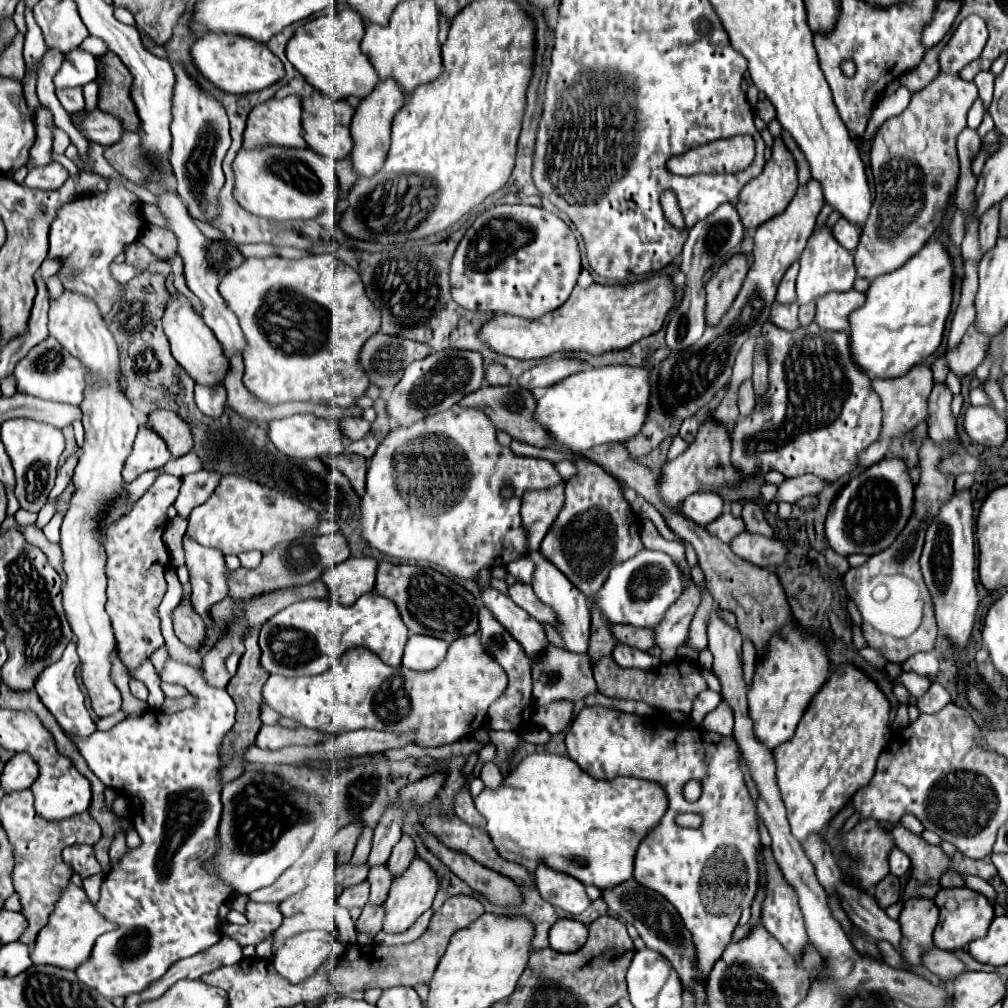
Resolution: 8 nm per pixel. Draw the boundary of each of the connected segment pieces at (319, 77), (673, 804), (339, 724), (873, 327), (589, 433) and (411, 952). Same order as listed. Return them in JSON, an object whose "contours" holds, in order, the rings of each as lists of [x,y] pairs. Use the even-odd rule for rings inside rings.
{"contours":[[[[344,8],[338,14],[320,16],[300,26],[286,46],[286,56],[292,66],[308,80],[308,84],[316,86],[316,90],[330,96],[332,100],[342,100],[346,96],[362,98],[370,94],[370,90],[374,90],[376,82],[380,80],[374,66],[360,50],[362,36],[362,16],[354,8]]],[[[584,706],[566,734],[568,756],[576,760],[576,764],[590,776],[602,778],[602,780],[612,780],[618,776],[634,776],[634,778],[656,782],[664,788],[668,796],[668,810],[666,810],[666,816],[662,816],[662,820],[656,826],[652,826],[646,838],[640,842],[634,858],[634,878],[642,886],[662,894],[680,912],[686,928],[692,932],[692,938],[696,942],[698,968],[704,974],[712,970],[714,962],[722,956],[724,948],[730,944],[732,932],[740,920],[740,914],[746,906],[752,904],[758,888],[756,864],[758,864],[760,836],[756,828],[756,808],[744,784],[744,776],[738,766],[736,742],[732,740],[734,740],[732,736],[724,738],[700,728],[686,730],[682,726],[664,726],[654,718],[640,718],[620,710],[610,710],[604,706]],[[692,778],[702,782],[702,796],[698,802],[688,802],[684,798],[684,784]],[[684,812],[702,814],[704,824],[698,830],[680,826],[676,822],[676,816]],[[710,872],[714,872],[712,888],[704,888],[704,878]]],[[[472,634],[468,638],[460,638],[452,642],[444,662],[438,668],[428,672],[416,672],[404,666],[392,668],[384,664],[368,648],[352,648],[352,650],[346,650],[340,664],[332,666],[328,672],[320,676],[284,678],[284,676],[272,674],[262,688],[262,696],[270,708],[280,712],[282,716],[288,716],[300,722],[306,728],[322,730],[334,736],[342,732],[350,732],[350,730],[360,730],[360,728],[374,728],[374,730],[384,730],[394,734],[414,732],[414,744],[428,748],[428,746],[442,746],[442,744],[452,744],[462,740],[469,734],[476,718],[482,719],[481,727],[483,727],[487,722],[488,706],[506,690],[506,682],[508,678],[504,670],[500,670],[494,658],[484,654],[480,640]]],[[[926,242],[920,254],[910,258],[900,270],[876,278],[866,292],[864,306],[850,314],[848,344],[852,362],[856,360],[856,366],[870,380],[904,376],[912,366],[924,362],[940,346],[944,324],[950,314],[950,304],[952,304],[952,262],[940,242]]],[[[632,366],[586,368],[546,388],[538,400],[534,418],[550,434],[558,448],[584,452],[608,442],[624,442],[636,436],[648,410],[648,370]]],[[[452,896],[444,902],[440,910],[434,912],[428,930],[412,944],[402,946],[352,946],[342,958],[340,964],[330,970],[332,988],[336,994],[352,994],[354,990],[368,990],[368,988],[392,988],[392,986],[414,986],[418,982],[428,984],[438,960],[444,956],[450,938],[460,930],[476,922],[484,914],[480,900],[472,896]]]]}

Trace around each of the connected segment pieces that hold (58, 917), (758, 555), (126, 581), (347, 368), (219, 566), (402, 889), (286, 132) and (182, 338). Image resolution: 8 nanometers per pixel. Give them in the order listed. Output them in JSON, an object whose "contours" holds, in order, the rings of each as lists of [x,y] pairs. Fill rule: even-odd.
{"contours":[[[[70,882],[64,888],[64,892],[60,894],[60,898],[50,914],[48,924],[44,926],[44,930],[40,930],[36,944],[34,944],[34,950],[30,952],[30,958],[34,964],[52,964],[52,966],[76,970],[78,964],[88,960],[96,938],[108,930],[114,930],[114,928],[116,928],[116,924],[106,920],[96,910],[96,906],[88,900],[84,888]]],[[[740,532],[732,542],[730,548],[736,556],[760,566],[778,566],[786,558],[786,548],[776,538],[764,538],[750,532]]],[[[158,474],[148,492],[132,506],[130,512],[120,516],[106,532],[106,554],[108,554],[108,602],[106,610],[112,618],[114,636],[118,640],[118,658],[126,666],[128,674],[140,668],[144,660],[150,660],[154,650],[164,646],[160,634],[160,618],[156,616],[158,606],[166,592],[164,572],[170,562],[168,548],[164,546],[162,532],[166,526],[166,508],[175,501],[180,490],[180,478],[170,474]]],[[[308,254],[298,260],[280,256],[246,258],[240,266],[226,272],[218,290],[236,312],[248,340],[248,390],[262,402],[314,400],[348,408],[354,406],[356,398],[364,396],[368,378],[364,378],[366,374],[358,364],[358,352],[362,344],[380,330],[380,310],[366,298],[362,278],[350,266],[332,254]]],[[[184,536],[186,566],[190,570],[192,584],[192,606],[202,620],[210,624],[210,608],[228,596],[228,574],[232,572],[220,550],[200,546],[198,542]]],[[[416,856],[412,860],[412,864],[408,866],[408,870],[400,878],[396,878],[392,882],[390,894],[388,894],[386,902],[384,902],[384,924],[382,924],[382,930],[388,932],[388,934],[406,932],[422,916],[422,912],[426,912],[432,906],[436,890],[438,890],[438,880],[436,880],[434,870],[420,856]]],[[[286,96],[282,100],[270,98],[268,102],[256,106],[244,130],[244,146],[294,146],[304,148],[306,142],[302,138],[302,124],[300,124],[302,104],[296,96]]],[[[180,290],[170,294],[162,324],[164,324],[164,334],[166,334],[170,348],[172,348],[172,356],[196,382],[202,382],[206,386],[214,386],[216,382],[224,380],[226,358],[220,348],[220,342],[216,340],[212,330],[206,326],[204,318],[194,310],[188,296],[184,296]]]]}

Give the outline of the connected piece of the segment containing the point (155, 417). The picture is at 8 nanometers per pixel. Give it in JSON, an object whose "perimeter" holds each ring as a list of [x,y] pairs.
{"perimeter":[[[156,410],[148,416],[148,426],[152,426],[152,430],[156,430],[156,434],[162,436],[172,458],[178,458],[190,452],[192,432],[190,432],[190,426],[178,414],[170,410]]]}

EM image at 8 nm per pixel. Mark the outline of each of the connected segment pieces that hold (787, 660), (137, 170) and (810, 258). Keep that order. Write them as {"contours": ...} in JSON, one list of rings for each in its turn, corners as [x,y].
{"contours":[[[[784,628],[780,638],[772,638],[768,656],[756,660],[756,674],[748,692],[748,710],[754,722],[754,738],[768,750],[774,750],[792,738],[798,720],[808,708],[810,700],[820,692],[828,678],[828,654],[820,640],[810,638],[800,628]]],[[[124,130],[122,140],[104,150],[104,158],[134,184],[142,184],[150,176],[150,164],[140,156],[140,136],[136,132]]],[[[828,226],[816,230],[810,238],[808,244],[800,256],[800,272],[796,280],[796,294],[798,294],[798,304],[808,304],[814,302],[816,298],[830,294],[830,292],[848,292],[854,284],[856,270],[854,270],[854,258],[848,250],[838,246],[834,240],[832,232]]]]}

